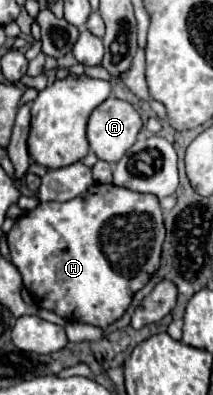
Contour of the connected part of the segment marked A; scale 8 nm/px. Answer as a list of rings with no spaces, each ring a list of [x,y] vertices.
[[[108,97],[88,119],[90,149],[98,159],[116,163],[136,143],[142,125],[138,111],[130,103]]]

